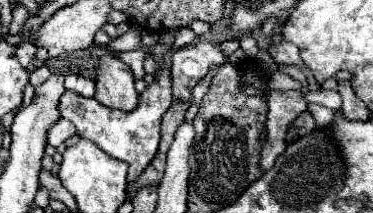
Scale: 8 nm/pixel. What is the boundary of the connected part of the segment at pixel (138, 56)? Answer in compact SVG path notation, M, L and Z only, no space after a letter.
M124 51L124 53L118 53L118 59L122 59L134 73L134 79L144 79L144 59L150 51Z

